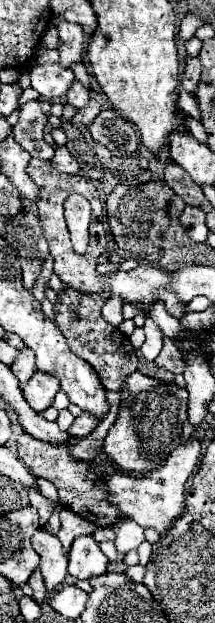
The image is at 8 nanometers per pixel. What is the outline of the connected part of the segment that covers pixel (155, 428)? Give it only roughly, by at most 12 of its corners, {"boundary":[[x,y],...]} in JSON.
{"boundary":[[135,371],[103,451],[149,475],[181,443],[187,389]]}

